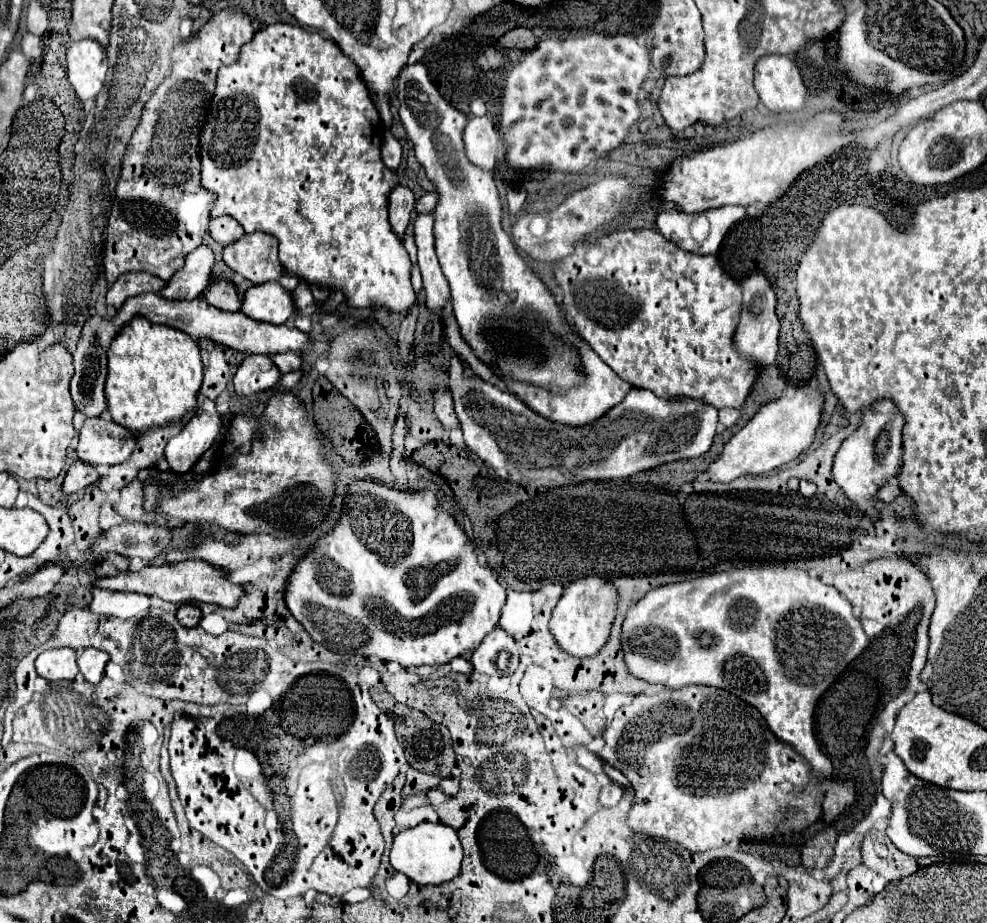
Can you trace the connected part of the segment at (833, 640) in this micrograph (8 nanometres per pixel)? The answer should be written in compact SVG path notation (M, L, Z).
M749 566L657 586L627 610L621 626L621 650L633 676L673 690L689 684L705 684L739 694L739 698L753 704L765 716L779 740L793 744L809 760L821 778L831 774L831 760L821 750L815 734L817 700L867 646L869 636L841 592L801 568Z

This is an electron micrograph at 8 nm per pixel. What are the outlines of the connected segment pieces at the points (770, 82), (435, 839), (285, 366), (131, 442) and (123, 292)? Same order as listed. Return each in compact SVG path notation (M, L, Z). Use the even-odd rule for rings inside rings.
M767 54L755 64L755 90L761 102L771 112L799 112L805 102L805 86L803 78L795 76L795 62L789 56Z
M421 822L395 836L391 848L391 866L409 876L417 884L443 884L461 872L463 846L457 832L443 822Z
M285 352L285 354L271 356L271 358L273 358L273 362L277 364L277 368L279 368L283 374L301 368L301 356L297 356L297 352Z
M87 418L79 430L77 456L89 464L119 464L135 450L135 434L113 420Z
M127 272L121 278L117 278L115 284L109 286L107 292L107 304L121 308L125 304L127 298L131 296L139 296L145 292L153 292L159 294L165 288L165 282L153 274L147 272Z

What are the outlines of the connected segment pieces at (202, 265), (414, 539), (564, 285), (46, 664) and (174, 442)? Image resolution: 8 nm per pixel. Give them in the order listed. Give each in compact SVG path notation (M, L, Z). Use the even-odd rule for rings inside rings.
M205 244L195 248L187 258L185 266L173 274L161 296L171 300L191 300L199 298L203 290L211 284L211 270L215 264L215 254Z
M355 482L351 484L351 494L347 496L347 510L343 512L341 522L335 526L335 530L331 534L327 534L323 540L319 540L319 544L297 564L295 572L289 578L287 584L287 606L293 612L293 616L303 624L303 628L313 636L313 640L317 640L319 644L337 650L337 652L345 652L345 654L359 654L359 656L377 656L381 660L395 660L405 668L413 668L413 666L423 666L423 664L447 664L457 656L463 654L471 654L477 650L477 646L481 644L481 640L497 626L499 616L501 616L501 608L505 604L505 588L497 582L497 574L491 568L483 568L477 562L477 554L473 552L465 552L465 532L457 526L457 522L439 508L435 496L429 490L423 492L399 492L399 490L391 490L387 486L381 486L377 482Z
M621 230L621 232L613 232L609 236L599 238L597 242L579 242L575 246L575 252L559 262L559 266L555 268L555 278L557 278L557 284L559 284L559 288L563 292L565 314L573 320L577 332L581 332L581 338L623 380L629 380L637 388L647 388L647 390L655 392L657 396L669 396L669 398L671 396L689 396L689 398L697 398L697 400L703 400L703 402L711 402L717 408L725 408L725 406L739 408L745 402L745 398L749 394L749 388L751 388L751 384L755 382L755 378L759 374L759 366L753 364L751 360L743 360L733 350L731 336L733 336L737 320L739 320L741 286L739 286L739 282L735 282L731 276L725 274L725 270L719 264L717 255L702 256L685 252L685 250L677 248L671 240L661 236L657 230Z
M71 648L47 650L37 658L35 666L37 666L37 674L49 682L73 680L79 672L79 666L75 660L75 650L71 650Z
M205 398L203 406L197 408L195 416L185 424L185 428L173 436L165 446L165 456L173 472L189 472L197 460L213 446L221 434L223 418L217 412L213 400Z

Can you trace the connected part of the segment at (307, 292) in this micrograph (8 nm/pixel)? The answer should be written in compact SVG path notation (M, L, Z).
M299 284L299 286L291 292L291 296L293 296L293 302L295 302L295 312L297 312L297 314L301 314L307 306L313 304L313 294L311 294L311 288L309 288L307 284Z

